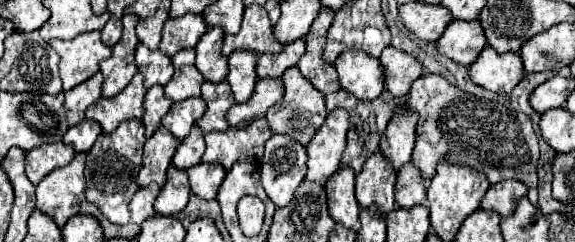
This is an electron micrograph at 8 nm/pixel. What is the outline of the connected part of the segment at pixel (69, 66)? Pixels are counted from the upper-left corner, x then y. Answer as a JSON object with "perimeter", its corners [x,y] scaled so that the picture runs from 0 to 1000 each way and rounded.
{"perimeter":[[[151,132],[127,165],[92,165],[85,182],[106,231],[103,298],[110,372],[123,372],[155,331],[172,298],[172,256],[193,223],[193,198],[176,174],[172,132]]]}

